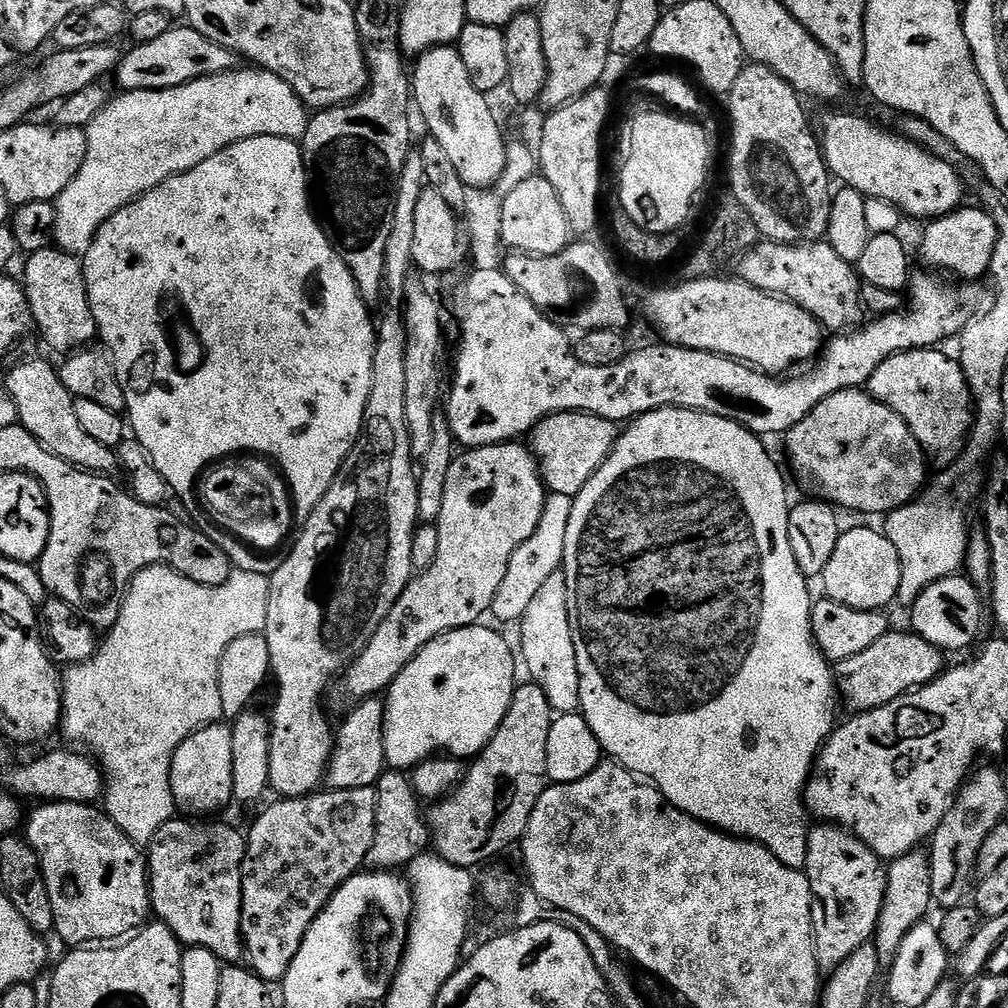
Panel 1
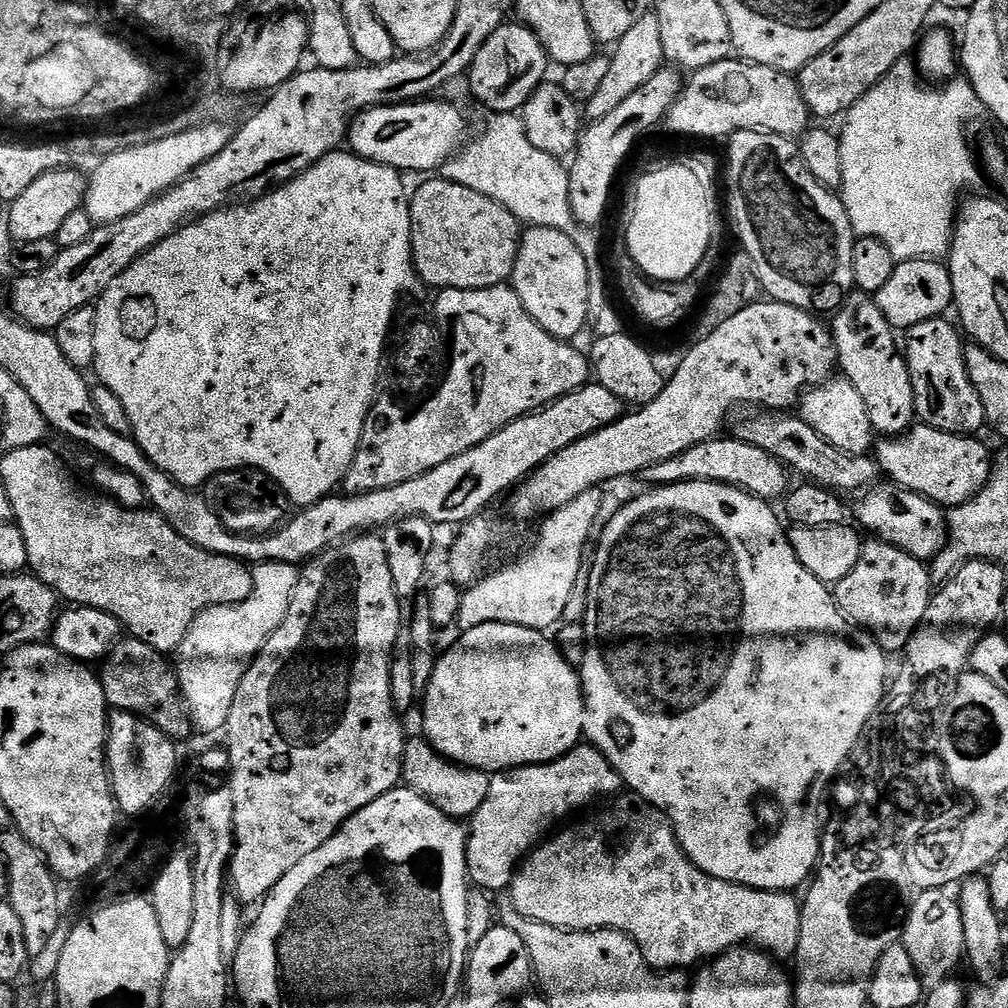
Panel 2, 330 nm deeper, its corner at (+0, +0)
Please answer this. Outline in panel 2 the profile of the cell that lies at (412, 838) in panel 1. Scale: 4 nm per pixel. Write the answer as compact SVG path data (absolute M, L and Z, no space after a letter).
M423 735L409 739L404 746L403 783L422 798L426 798L442 814L452 817L457 822L467 821L486 802L486 794L490 794L492 776L480 768L466 768L456 763L432 745Z

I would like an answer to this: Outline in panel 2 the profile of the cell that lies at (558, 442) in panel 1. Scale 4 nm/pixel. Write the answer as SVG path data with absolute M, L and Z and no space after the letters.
M721 434L712 440L698 442L698 446L690 446L690 450L682 454L674 454L674 458L654 462L643 472L642 480L645 480L645 485L648 486L677 484L687 480L709 480L729 484L763 500L776 502L776 499L779 501L787 497L790 491L788 476L790 477L789 469L770 454L766 454L766 450L758 450L758 446L750 446L750 442L737 440L735 435Z

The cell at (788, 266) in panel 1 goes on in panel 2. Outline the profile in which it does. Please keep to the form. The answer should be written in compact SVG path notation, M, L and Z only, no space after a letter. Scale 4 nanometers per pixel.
M856 290L840 305L831 320L830 331L832 339L836 342L839 367L842 372L844 368L843 375L852 383L854 390L858 390L858 394L862 394L862 402L866 402L866 414L870 414L873 433L881 432L879 435L884 438L904 435L909 428L917 423L916 403L905 353L902 351L901 345L900 348L896 345L897 333L892 324L886 322L886 314L882 314L882 310L869 293Z

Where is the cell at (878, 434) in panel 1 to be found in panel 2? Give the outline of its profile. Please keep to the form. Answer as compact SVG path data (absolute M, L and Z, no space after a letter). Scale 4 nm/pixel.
M920 422L908 429L902 436L889 436L881 439L874 448L874 459L880 465L881 473L891 483L900 487L922 494L930 498L935 504L951 510L965 504L970 498L974 498L988 484L994 471L993 453L988 453L988 448L982 441L976 440L975 435L956 436L952 432L943 432L937 428L931 428L929 424Z

